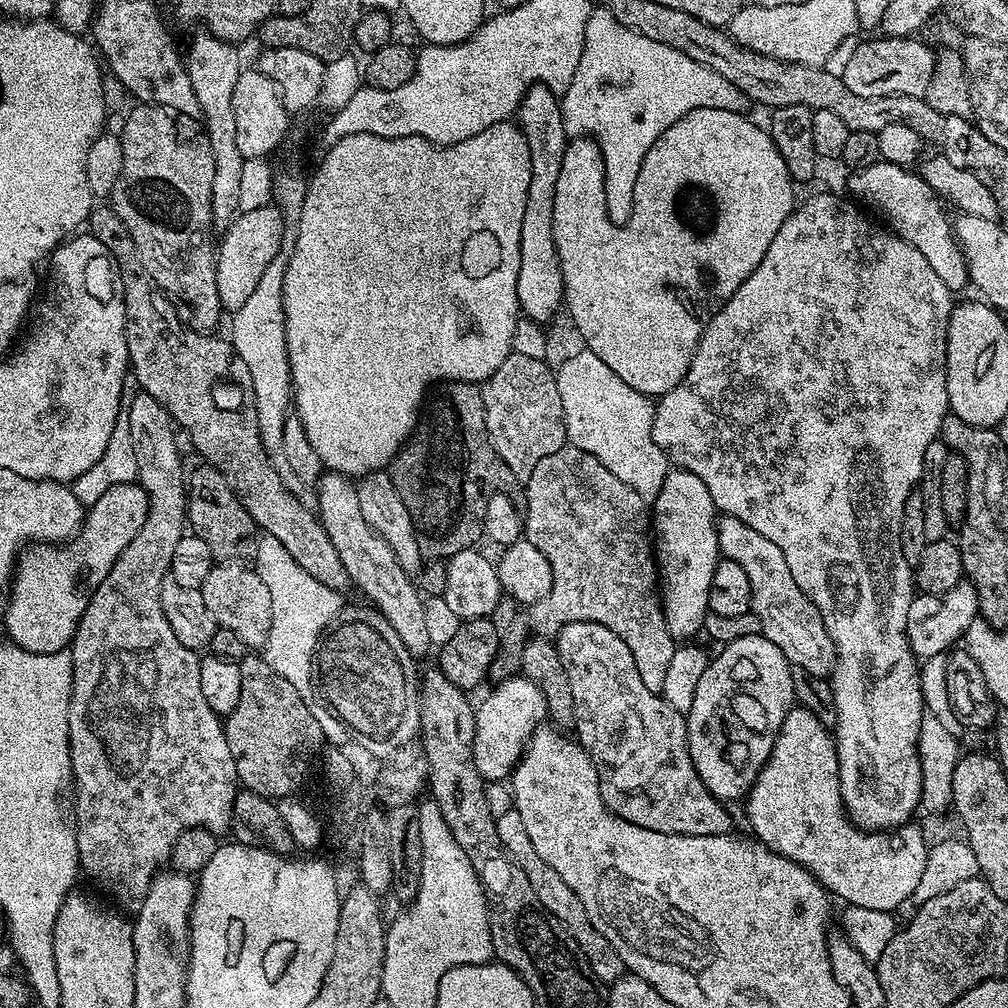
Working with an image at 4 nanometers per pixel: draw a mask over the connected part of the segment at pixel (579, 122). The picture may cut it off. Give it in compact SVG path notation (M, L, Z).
M599 6L593 7L586 22L582 59L578 61L578 70L574 70L574 78L570 78L570 86L559 101L566 134L570 138L589 137L600 148L604 163L606 214L612 224L618 225L627 224L632 217L638 170L650 146L667 128L674 126L682 114L690 114L690 110L699 108L744 112L750 104L742 89L726 82L726 78L710 70L710 66L694 62L694 58L686 58L686 54L682 54L682 50L674 50L674 46L662 46L662 42L642 38L642 34L630 30L630 26L622 26L614 14Z

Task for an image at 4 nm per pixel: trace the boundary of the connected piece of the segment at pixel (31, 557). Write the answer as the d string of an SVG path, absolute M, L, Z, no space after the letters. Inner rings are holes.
M139 482L110 486L98 502L87 509L80 531L67 542L32 542L21 551L15 565L8 592L8 604L2 610L7 639L31 652L50 654L65 651L71 645L72 635L76 633L78 622L88 605L88 599L110 574L114 562L130 546L134 534L142 530L148 517L148 495Z

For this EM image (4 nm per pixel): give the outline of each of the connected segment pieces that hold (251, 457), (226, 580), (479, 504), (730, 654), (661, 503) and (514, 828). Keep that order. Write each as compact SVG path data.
M100 206L93 207L92 214L88 217L86 224L87 227L92 227L89 228L91 235L96 236L98 242L102 242L102 246L106 246L106 250L110 250L110 254L120 266L120 281L124 287L124 305L126 306L126 346L128 347L128 362L131 375L136 375L136 380L140 383L140 385L138 385L139 391L150 394L154 398L158 398L160 405L172 415L173 421L175 421L183 431L190 434L193 449L195 449L197 453L200 451L201 454L204 455L203 459L211 464L213 468L217 468L217 470L232 483L232 488L236 491L236 497L240 499L242 506L246 506L246 514L250 514L250 518L254 521L257 529L259 529L261 533L278 538L278 540L282 542L282 546L286 546L286 552L298 562L298 566L302 566L312 578L318 578L318 582L322 582L326 586L330 586L337 590L344 590L344 587L349 587L350 581L346 574L346 570L342 566L342 558L338 558L338 550L334 550L334 542L330 542L330 534L326 534L326 530L322 526L319 515L317 515L309 505L308 509L307 506L304 505L305 501L301 499L301 497L293 494L286 486L286 482L282 482L278 470L272 464L271 456L269 456L268 451L262 446L262 438L260 437L260 431L258 430L258 410L256 409L256 403L254 402L254 386L250 382L250 370L246 370L246 362L242 362L242 358L236 355L235 348L232 347L227 339L219 340L218 337L212 336L216 334L201 334L195 327L189 326L187 323L184 325L183 322L180 321L180 316L176 313L177 305L173 303L165 293L161 292L155 282L144 273L144 268L140 265L140 259L138 258L138 250L134 246L134 238L130 238L130 230L126 230L122 218L118 218L118 214L111 206L104 206L104 208L100 208Z
M216 562L213 563L210 574L206 574L206 582L202 582L199 588L202 598L206 598L206 610L216 619L217 625L228 632L233 632L242 643L245 649L263 649L265 642L270 634L270 590L266 590L266 582L256 573L255 567L249 566L244 562Z
M450 380L441 383L431 393L430 403L416 421L416 431L396 452L386 471L394 482L394 490L398 490L398 498L402 498L406 510L410 510L418 550L425 561L447 561L448 557L458 554L458 550L479 545L484 536L486 502L501 490L512 490L508 488L516 488L518 484L515 474L491 445L484 417L484 393L481 385L471 380Z
M763 634L738 638L723 645L717 656L708 662L708 669L694 690L694 706L686 713L688 721L688 749L690 758L698 770L698 778L717 798L725 802L743 801L752 785L756 783L760 769L767 764L778 730L786 714L794 706L796 691L792 681L792 665Z
M673 467L662 482L655 500L650 504L650 532L654 537L654 555L658 569L658 587L660 604L664 608L666 630L670 630L672 639L677 642L688 642L696 635L701 635L704 620L708 617L708 599L710 598L710 578L714 578L714 566L722 559L718 546L716 521L718 510L706 490L706 482L685 468Z
M513 810L495 817L494 836L499 847L507 852L510 859L524 871L526 878L533 886L544 884L543 891L545 893L547 893L546 891L552 892L546 896L548 907L552 909L555 916L560 918L562 926L571 934L574 942L578 942L582 954L590 962L590 970L594 970L594 974L600 979L601 984L611 986L614 981L625 975L626 969L622 958L618 958L614 946L610 946L610 942L606 942L606 938L602 938L602 934L598 934L598 930L594 930L594 922L590 922L590 914L586 914L586 906L582 906L582 902L578 902L578 894L574 894L574 890L570 890L570 886L566 886L566 882L562 882L562 877L556 871L550 870L550 866L546 866L546 862L542 862L538 850L534 850L534 842L530 842L530 834L526 834L526 825L522 822L522 814Z

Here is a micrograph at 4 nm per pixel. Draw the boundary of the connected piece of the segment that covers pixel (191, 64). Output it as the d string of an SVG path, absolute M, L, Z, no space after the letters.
M200 30L192 40L188 52L186 48L186 67L190 86L194 86L194 94L198 98L202 127L210 138L210 150L214 154L214 182L210 182L210 206L212 207L212 223L217 229L223 230L232 225L232 219L240 212L238 198L240 196L240 179L242 178L242 166L245 158L238 151L238 141L234 137L238 135L238 125L234 123L234 86L238 82L238 74L242 70L237 45L228 44L225 40L219 40L213 32Z

